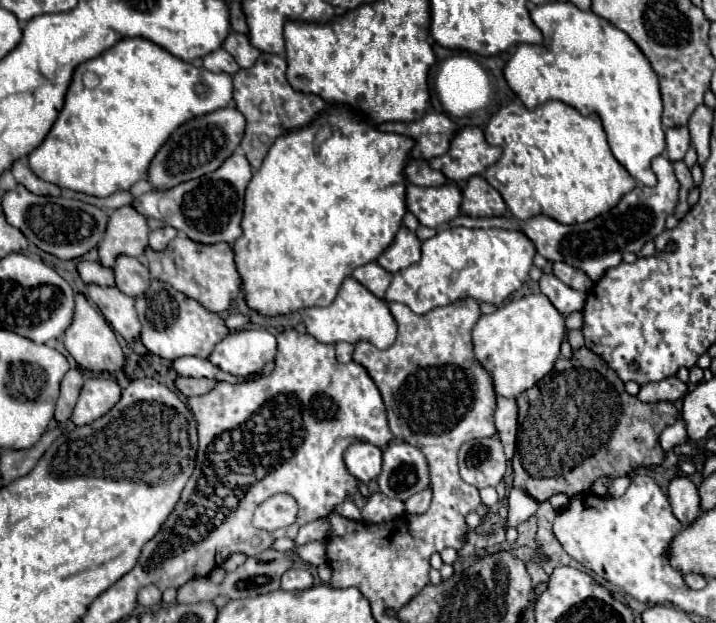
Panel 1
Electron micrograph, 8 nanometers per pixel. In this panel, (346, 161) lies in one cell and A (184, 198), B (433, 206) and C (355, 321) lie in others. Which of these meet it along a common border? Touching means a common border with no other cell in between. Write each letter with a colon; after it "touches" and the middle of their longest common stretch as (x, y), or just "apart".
A: touches (243, 209)
B: touches (405, 197)
C: touches (332, 299)

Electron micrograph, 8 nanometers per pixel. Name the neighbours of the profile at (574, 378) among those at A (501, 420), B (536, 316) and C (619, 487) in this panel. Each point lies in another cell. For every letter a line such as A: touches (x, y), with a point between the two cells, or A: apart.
A: touches (517, 429)
B: touches (540, 379)
C: touches (622, 476)

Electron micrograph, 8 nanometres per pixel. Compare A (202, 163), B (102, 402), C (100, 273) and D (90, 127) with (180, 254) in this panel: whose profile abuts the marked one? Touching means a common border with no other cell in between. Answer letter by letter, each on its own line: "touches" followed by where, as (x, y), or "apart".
A: apart
B: apart
C: apart
D: apart

